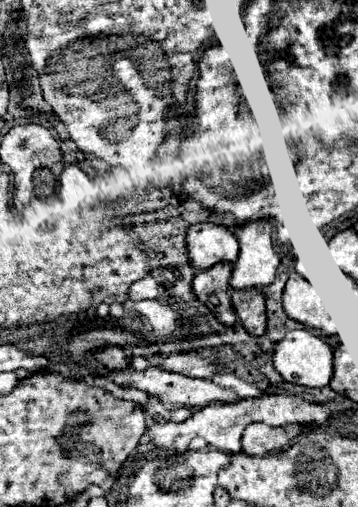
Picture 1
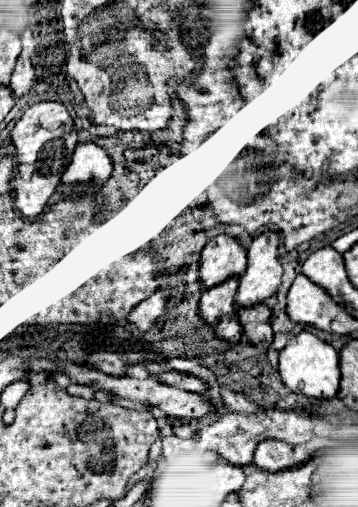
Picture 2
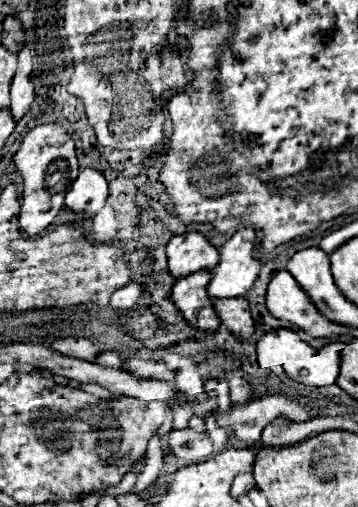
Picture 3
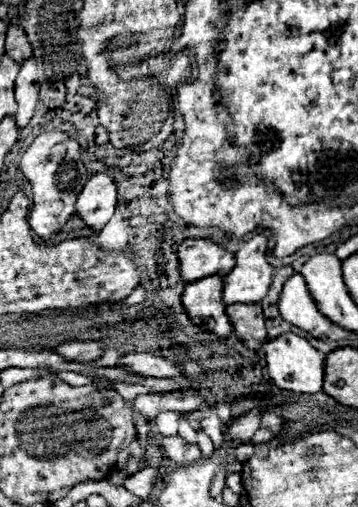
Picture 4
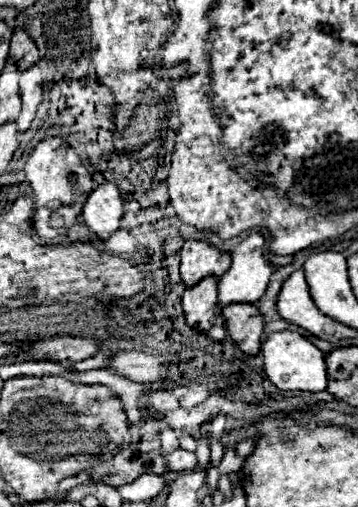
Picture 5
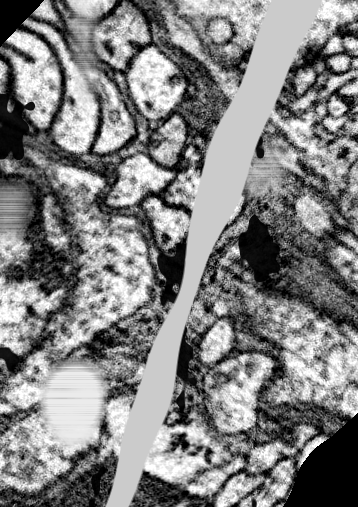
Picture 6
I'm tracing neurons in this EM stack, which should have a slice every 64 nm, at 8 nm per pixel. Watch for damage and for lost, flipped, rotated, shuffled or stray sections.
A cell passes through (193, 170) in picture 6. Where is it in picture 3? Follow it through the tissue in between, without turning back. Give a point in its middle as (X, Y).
(190, 294)

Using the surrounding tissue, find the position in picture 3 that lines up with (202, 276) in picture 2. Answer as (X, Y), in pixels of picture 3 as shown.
(176, 262)

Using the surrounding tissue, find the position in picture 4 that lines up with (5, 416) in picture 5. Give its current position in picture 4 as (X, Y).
(9, 421)

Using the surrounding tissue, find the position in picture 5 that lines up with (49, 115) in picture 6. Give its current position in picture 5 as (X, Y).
(351, 273)

